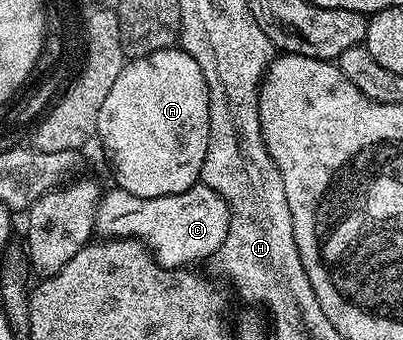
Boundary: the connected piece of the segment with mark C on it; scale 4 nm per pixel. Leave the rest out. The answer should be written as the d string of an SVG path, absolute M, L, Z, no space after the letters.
M197 182L184 193L169 194L168 196L140 197L134 196L127 190L113 187L107 189L98 202L96 220L94 221L95 233L103 239L135 238L149 248L153 257L162 267L170 269L183 269L192 265L196 260L211 259L217 254L220 244L228 234L230 213L227 202L212 188Z

